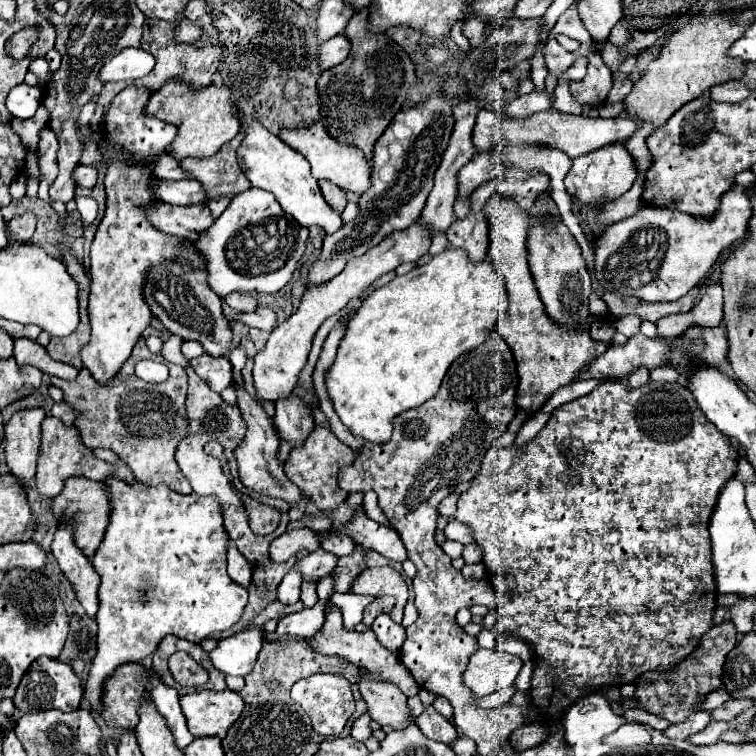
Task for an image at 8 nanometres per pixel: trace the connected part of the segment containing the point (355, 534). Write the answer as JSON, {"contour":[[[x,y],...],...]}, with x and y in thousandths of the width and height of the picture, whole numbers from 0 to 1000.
{"contour":[[[475,672],[470,677],[464,690],[451,704],[459,706],[462,712],[467,712],[472,720],[478,720],[483,728],[496,728],[504,735],[522,741],[522,743],[538,741],[536,722],[528,712],[528,706],[522,706],[522,701],[515,696],[488,688],[480,672]]]}

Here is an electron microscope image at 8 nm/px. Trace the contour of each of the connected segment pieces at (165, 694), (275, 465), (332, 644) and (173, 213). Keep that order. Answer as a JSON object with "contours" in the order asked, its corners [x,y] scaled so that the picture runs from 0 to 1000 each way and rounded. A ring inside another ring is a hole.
{"contours":[[[[202,892],[202,915],[200,915],[200,923],[202,923],[202,931],[210,939],[210,944],[221,952],[221,960],[229,968],[234,987],[239,992],[247,989],[253,984],[253,979],[255,979],[255,971],[250,968],[247,955],[242,950],[234,913],[226,910],[226,907],[221,907],[221,905],[216,905],[213,897],[208,892]]],[[[311,503],[306,508],[306,513],[311,513],[313,537],[316,537],[321,558],[327,563],[327,574],[324,574],[321,585],[311,593],[316,635],[321,638],[321,643],[337,648],[340,653],[351,653],[351,656],[361,656],[361,659],[374,659],[374,661],[380,661],[382,672],[393,672],[396,664],[398,664],[398,648],[377,630],[374,611],[366,606],[369,577],[366,577],[366,571],[361,566],[361,553],[348,542],[345,532],[337,529],[327,516],[321,516],[321,511],[311,508]]],[[[443,804],[438,807],[435,812],[430,812],[430,823],[427,828],[419,833],[419,839],[414,844],[406,847],[406,852],[419,862],[419,865],[433,865],[433,868],[446,868],[446,870],[454,870],[464,878],[475,878],[480,884],[485,884],[488,889],[496,889],[496,897],[501,899],[512,899],[512,902],[520,902],[528,907],[528,913],[541,923],[541,921],[552,921],[554,915],[554,907],[549,902],[549,897],[544,897],[541,886],[536,886],[533,876],[528,876],[528,870],[515,862],[496,841],[493,833],[485,833],[480,839],[475,836],[464,836],[464,833],[451,833],[454,831],[454,823],[451,823],[451,810]]],[[[200,270],[194,272],[194,291],[200,299],[208,299],[210,307],[239,312],[239,315],[263,315],[284,291],[274,272],[226,272],[226,270]]]]}

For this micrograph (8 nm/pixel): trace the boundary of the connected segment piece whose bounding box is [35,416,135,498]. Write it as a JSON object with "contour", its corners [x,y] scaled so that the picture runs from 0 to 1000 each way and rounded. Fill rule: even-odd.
{"contour":[[[62,550],[54,561],[54,593],[52,593],[52,608],[49,608],[49,648],[54,656],[60,659],[73,659],[81,648],[89,632],[94,630],[110,630],[118,635],[134,635],[142,627],[155,627],[160,635],[165,638],[176,638],[176,627],[173,622],[168,622],[165,614],[142,614],[136,608],[128,608],[123,603],[123,598],[110,590],[104,569],[99,563],[86,563],[78,553]]]}

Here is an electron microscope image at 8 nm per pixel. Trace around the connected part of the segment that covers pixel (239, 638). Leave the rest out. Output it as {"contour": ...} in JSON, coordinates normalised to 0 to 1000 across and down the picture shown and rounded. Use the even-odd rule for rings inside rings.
{"contour":[[[329,831],[324,836],[290,847],[284,860],[276,862],[282,884],[287,884],[295,892],[327,894],[335,886],[340,865],[348,854],[345,844],[348,844],[345,831]]]}

